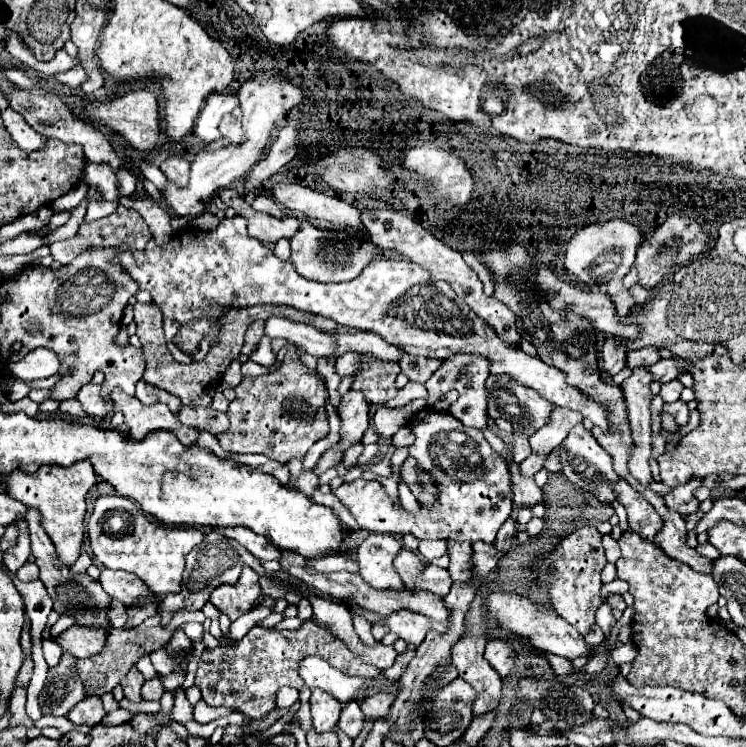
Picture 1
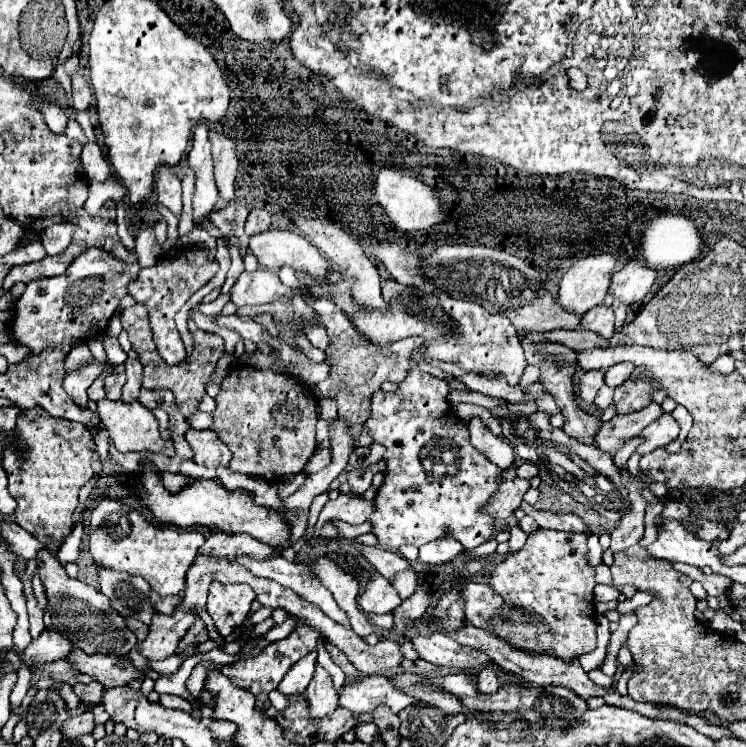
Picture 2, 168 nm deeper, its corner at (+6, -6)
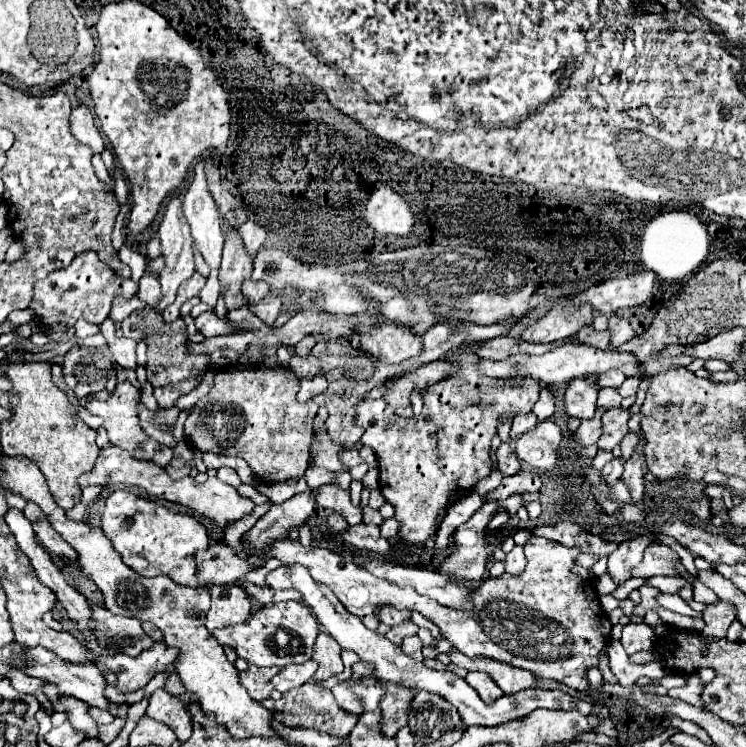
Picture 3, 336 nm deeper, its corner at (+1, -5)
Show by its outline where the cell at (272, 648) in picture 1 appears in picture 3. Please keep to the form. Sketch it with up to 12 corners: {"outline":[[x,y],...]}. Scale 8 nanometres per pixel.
{"outline":[[249,666],[241,684],[253,700],[269,698],[279,668]]}

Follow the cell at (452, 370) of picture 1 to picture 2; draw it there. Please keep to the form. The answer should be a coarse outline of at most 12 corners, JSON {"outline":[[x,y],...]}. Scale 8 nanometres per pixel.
{"outline":[[466,421],[470,443],[492,463],[508,469],[514,449],[482,423]]}

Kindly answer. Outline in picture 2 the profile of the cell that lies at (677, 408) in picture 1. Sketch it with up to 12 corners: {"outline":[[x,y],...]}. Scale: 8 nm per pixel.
{"outline":[[664,413],[640,435],[640,455],[664,447],[680,433],[672,413]]}

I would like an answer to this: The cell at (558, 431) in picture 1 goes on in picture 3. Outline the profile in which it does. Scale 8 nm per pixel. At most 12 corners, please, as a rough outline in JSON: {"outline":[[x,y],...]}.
{"outline":[[531,472],[507,476],[483,496],[499,502],[513,494],[529,494],[541,488],[541,478]]}

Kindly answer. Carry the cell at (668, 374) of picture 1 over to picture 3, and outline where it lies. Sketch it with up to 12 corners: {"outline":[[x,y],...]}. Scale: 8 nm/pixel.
{"outline":[[607,410],[597,448],[613,452],[629,432],[629,410]]}

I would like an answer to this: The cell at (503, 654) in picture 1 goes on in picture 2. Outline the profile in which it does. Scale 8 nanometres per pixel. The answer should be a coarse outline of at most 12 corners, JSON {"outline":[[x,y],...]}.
{"outline":[[494,665],[478,671],[482,693],[496,693],[500,673]]}

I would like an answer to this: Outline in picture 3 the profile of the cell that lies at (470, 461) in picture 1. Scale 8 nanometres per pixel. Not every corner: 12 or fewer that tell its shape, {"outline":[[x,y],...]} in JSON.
{"outline":[[479,376],[425,390],[419,416],[361,400],[353,422],[379,460],[397,538],[433,536],[437,514],[491,472],[501,418],[541,392]]}

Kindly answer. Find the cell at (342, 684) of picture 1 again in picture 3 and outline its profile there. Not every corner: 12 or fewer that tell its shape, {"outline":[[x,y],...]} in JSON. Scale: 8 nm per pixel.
{"outline":[[317,662],[285,666],[273,676],[275,690],[287,692],[309,682]]}

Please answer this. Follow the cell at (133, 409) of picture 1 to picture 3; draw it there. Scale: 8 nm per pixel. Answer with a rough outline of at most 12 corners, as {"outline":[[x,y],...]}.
{"outline":[[117,384],[85,408],[103,418],[111,444],[167,466],[173,450],[139,428],[137,388]]}

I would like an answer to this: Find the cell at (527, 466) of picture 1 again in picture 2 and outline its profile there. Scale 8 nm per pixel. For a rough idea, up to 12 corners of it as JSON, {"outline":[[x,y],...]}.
{"outline":[[528,479],[504,481],[484,507],[494,519],[508,519],[530,489]]}

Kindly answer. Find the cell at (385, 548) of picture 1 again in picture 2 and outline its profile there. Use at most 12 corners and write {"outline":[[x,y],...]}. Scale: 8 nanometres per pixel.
{"outline":[[372,573],[358,603],[366,613],[390,613],[402,599],[388,579]]}

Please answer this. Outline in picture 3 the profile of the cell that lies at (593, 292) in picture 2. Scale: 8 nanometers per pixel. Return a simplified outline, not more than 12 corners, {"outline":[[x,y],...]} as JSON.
{"outline":[[559,298],[519,342],[549,344],[575,336],[593,322],[589,304]]}

